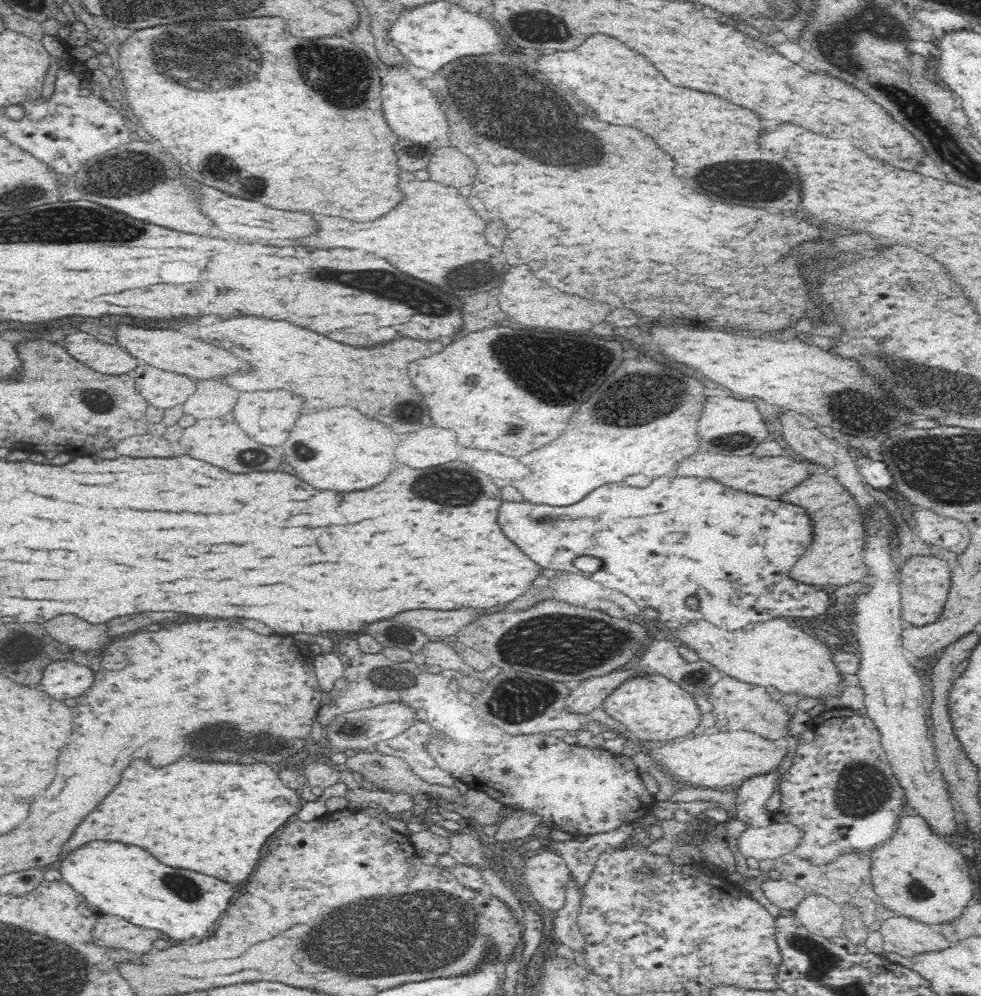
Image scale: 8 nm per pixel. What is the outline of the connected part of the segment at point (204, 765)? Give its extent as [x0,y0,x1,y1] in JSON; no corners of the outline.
[57,756,301,882]

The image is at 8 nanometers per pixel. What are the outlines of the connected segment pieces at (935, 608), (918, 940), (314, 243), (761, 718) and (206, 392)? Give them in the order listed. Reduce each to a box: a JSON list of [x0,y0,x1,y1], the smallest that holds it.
[[899,555,951,626],[879,914,951,954],[288,182,492,288],[703,675,790,742],[184,382,236,420]]

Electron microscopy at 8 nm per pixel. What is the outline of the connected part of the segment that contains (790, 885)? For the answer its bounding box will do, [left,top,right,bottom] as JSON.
[756,877,806,911]

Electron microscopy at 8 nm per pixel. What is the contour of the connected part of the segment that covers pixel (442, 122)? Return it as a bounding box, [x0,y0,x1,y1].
[382,70,450,147]

